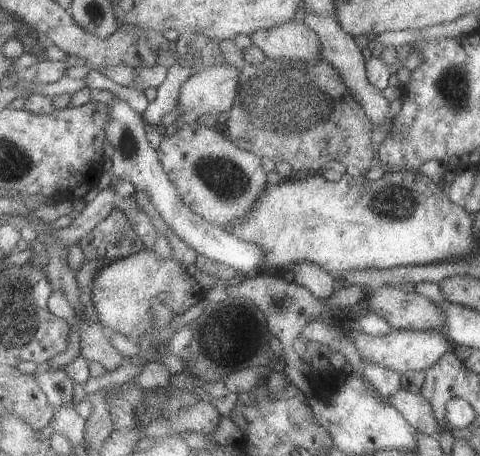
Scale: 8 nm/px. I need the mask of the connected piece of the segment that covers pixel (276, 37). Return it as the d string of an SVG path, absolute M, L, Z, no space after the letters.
M294 18L267 29L255 30L249 38L266 57L297 63L313 63L320 59L321 44L316 33L304 22L298 24Z

